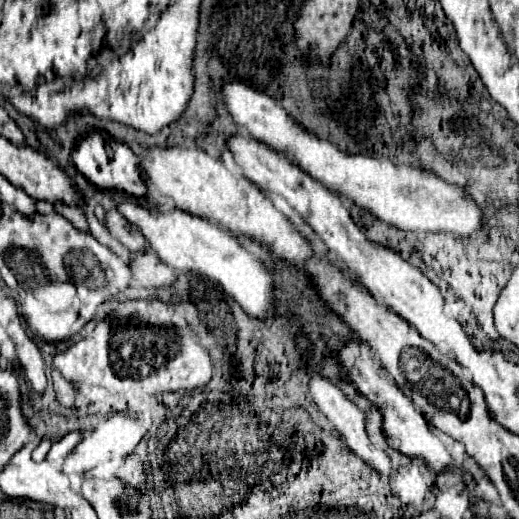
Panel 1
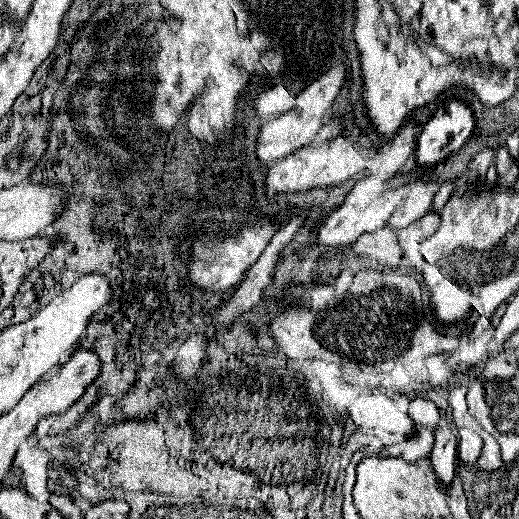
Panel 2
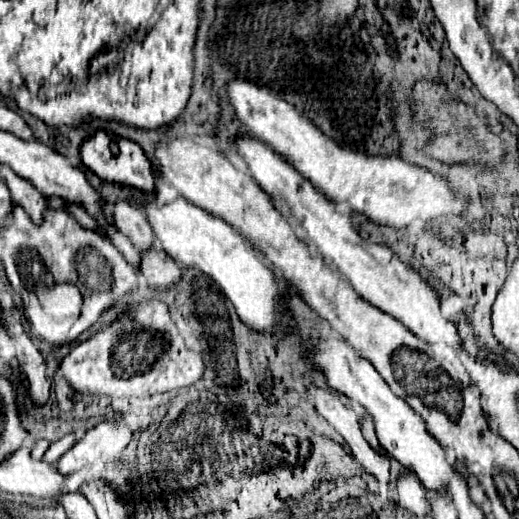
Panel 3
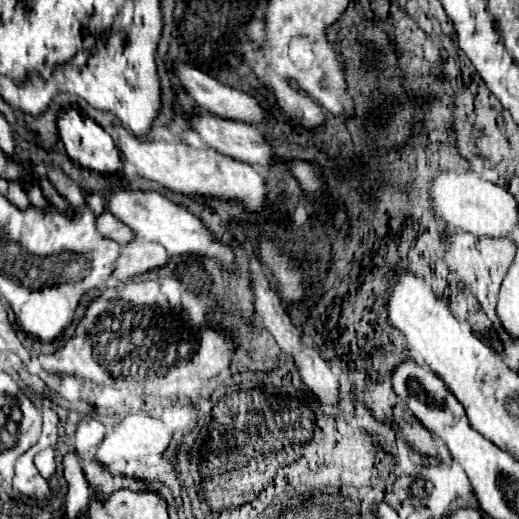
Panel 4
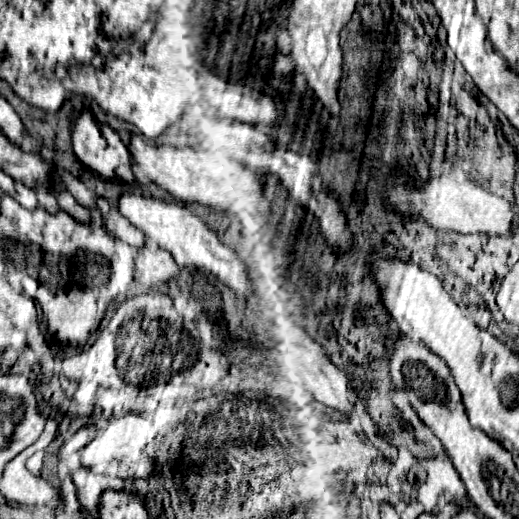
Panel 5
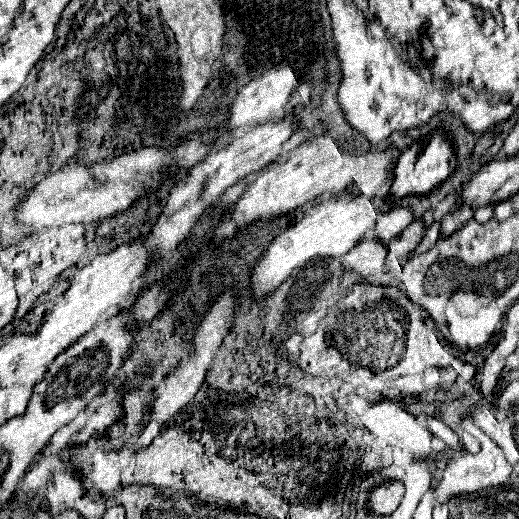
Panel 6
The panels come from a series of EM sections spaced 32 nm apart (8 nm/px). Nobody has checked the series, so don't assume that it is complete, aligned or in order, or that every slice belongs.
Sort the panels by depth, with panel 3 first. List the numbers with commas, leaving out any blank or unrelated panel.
3, 1, 6, 5, 4, 2

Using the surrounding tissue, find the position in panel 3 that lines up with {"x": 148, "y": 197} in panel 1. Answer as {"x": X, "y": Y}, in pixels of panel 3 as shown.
{"x": 150, "y": 186}

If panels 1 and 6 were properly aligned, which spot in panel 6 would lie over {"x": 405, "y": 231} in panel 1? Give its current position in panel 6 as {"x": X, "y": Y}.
{"x": 107, "y": 221}

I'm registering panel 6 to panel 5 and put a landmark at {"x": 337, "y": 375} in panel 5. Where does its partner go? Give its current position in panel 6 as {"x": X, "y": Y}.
{"x": 173, "y": 367}

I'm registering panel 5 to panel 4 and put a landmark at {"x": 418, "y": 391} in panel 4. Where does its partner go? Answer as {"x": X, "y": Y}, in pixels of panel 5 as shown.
{"x": 417, "y": 380}

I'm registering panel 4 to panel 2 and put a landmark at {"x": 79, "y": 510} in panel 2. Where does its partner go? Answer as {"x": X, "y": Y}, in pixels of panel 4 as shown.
{"x": 406, "y": 517}

